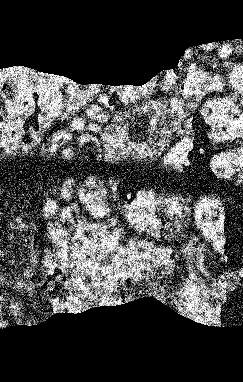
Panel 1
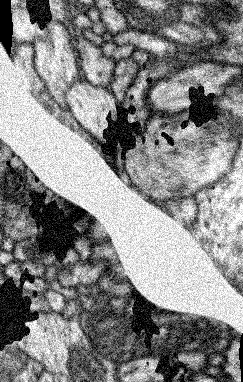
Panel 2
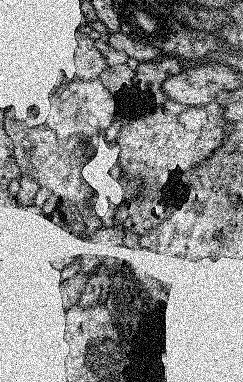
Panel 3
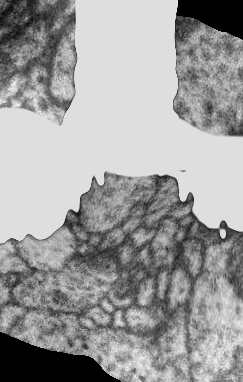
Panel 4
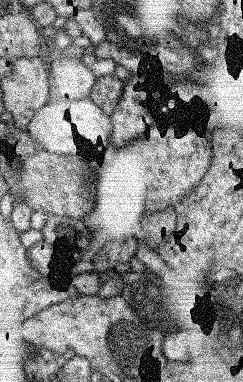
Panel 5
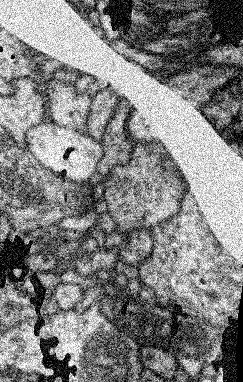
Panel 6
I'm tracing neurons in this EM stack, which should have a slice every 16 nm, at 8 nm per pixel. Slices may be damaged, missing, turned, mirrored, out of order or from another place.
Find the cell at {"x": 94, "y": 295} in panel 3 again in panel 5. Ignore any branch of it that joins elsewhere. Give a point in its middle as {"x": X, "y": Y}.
{"x": 114, "y": 286}

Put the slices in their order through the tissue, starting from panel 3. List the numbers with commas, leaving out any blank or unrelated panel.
3, 4, 5, 1, 2, 6

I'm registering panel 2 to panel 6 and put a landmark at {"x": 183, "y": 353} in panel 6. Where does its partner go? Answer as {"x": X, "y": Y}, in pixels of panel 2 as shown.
{"x": 183, "y": 350}

